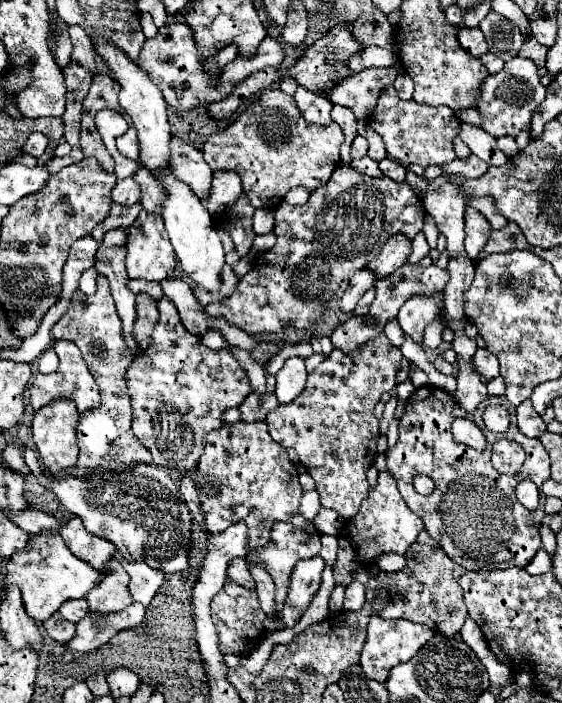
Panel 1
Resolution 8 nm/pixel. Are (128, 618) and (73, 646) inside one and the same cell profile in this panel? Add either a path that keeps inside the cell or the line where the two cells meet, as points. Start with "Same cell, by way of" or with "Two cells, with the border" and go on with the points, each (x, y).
Same cell, by way of (99, 628)

